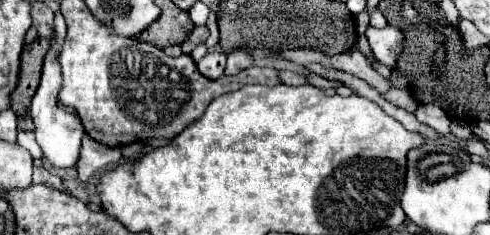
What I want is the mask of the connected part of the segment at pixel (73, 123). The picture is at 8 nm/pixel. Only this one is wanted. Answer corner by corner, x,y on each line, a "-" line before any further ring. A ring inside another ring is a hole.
49,48
47,56
45,56
45,64
43,64
41,84
37,88
37,94
33,96
31,118
35,122
35,137
44,157
57,168
73,168
77,164
81,138
85,132
83,132
83,124
81,124
77,114
67,112
65,108
57,106
59,88
61,88
61,66
59,66
59,58

